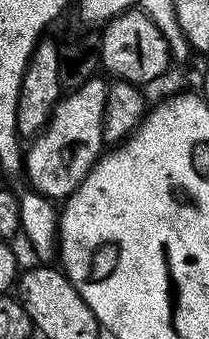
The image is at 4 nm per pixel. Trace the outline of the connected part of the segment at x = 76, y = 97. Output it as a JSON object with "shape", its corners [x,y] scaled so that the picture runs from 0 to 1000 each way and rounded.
{"shape":[[[455,230],[321,268],[196,395],[139,416],[144,440],[129,434],[115,448],[115,519],[144,528],[139,552],[158,563],[254,596],[297,596],[373,558],[383,537],[402,537],[498,445],[488,363],[512,257],[512,239]]]}

